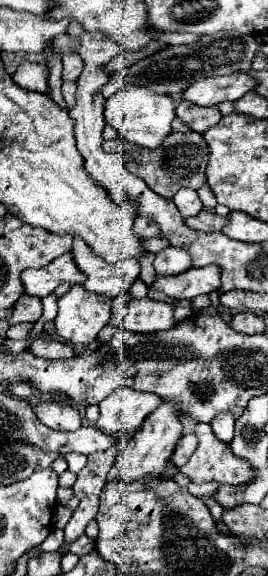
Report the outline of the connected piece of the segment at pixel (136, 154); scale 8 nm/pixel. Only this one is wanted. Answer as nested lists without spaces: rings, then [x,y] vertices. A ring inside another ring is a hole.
[[[179,117],[173,119],[173,131],[171,131],[171,139],[169,141],[171,143],[163,143],[159,147],[163,151],[159,151],[159,149],[149,151],[149,149],[143,149],[143,147],[135,147],[131,143],[123,145],[123,151],[121,151],[121,139],[113,139],[113,141],[105,141],[103,143],[103,151],[117,151],[125,159],[131,159],[127,163],[127,169],[133,175],[141,177],[157,195],[161,195],[165,199],[171,199],[181,187],[199,189],[205,183],[205,167],[207,167],[207,161],[209,161],[209,147],[205,143],[203,135],[197,133],[197,131],[193,131],[193,129],[189,129]]]

